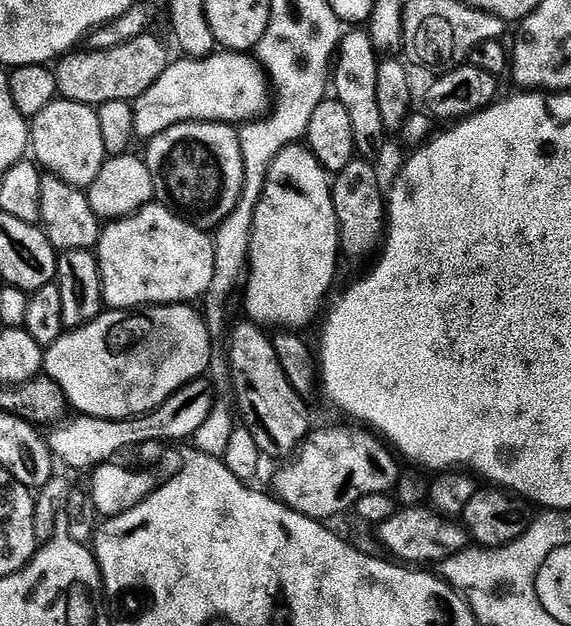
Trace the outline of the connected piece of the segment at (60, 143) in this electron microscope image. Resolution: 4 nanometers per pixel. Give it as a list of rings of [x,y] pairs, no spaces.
[[[55,99],[29,122],[29,126],[33,160],[47,174],[59,177],[64,183],[81,190],[90,186],[96,175],[100,175],[100,167],[104,167],[107,155],[95,106]]]

